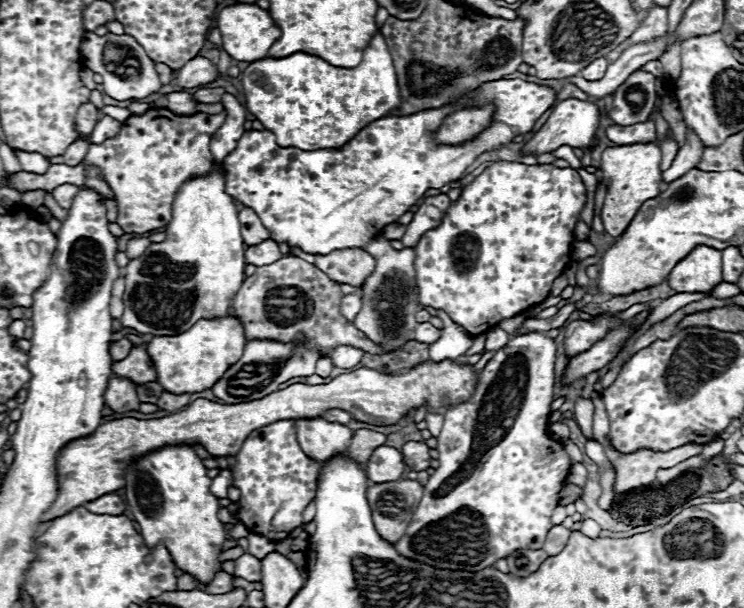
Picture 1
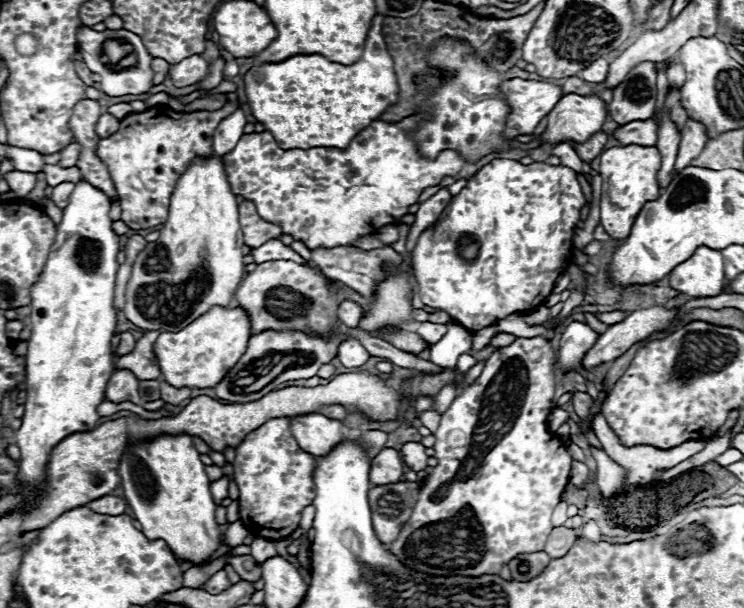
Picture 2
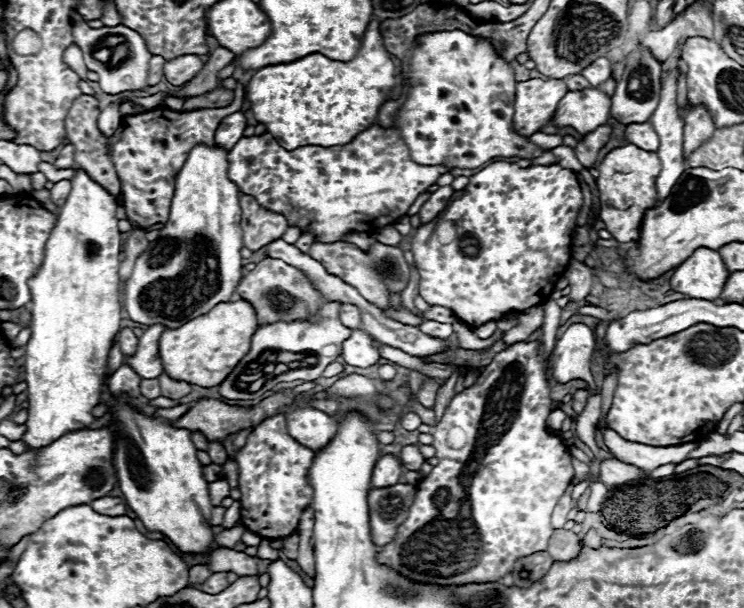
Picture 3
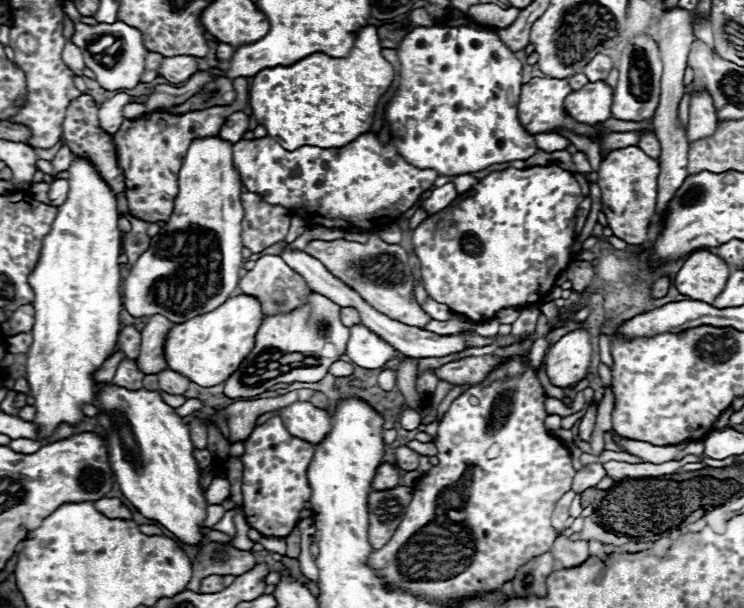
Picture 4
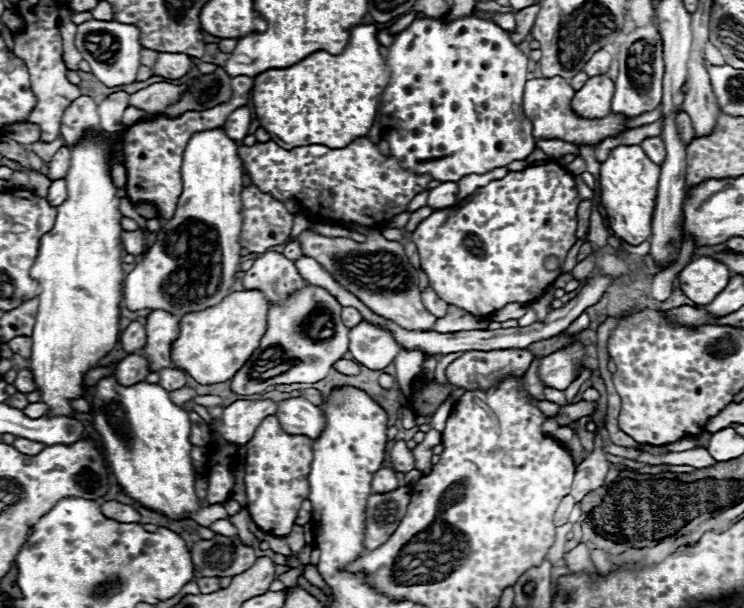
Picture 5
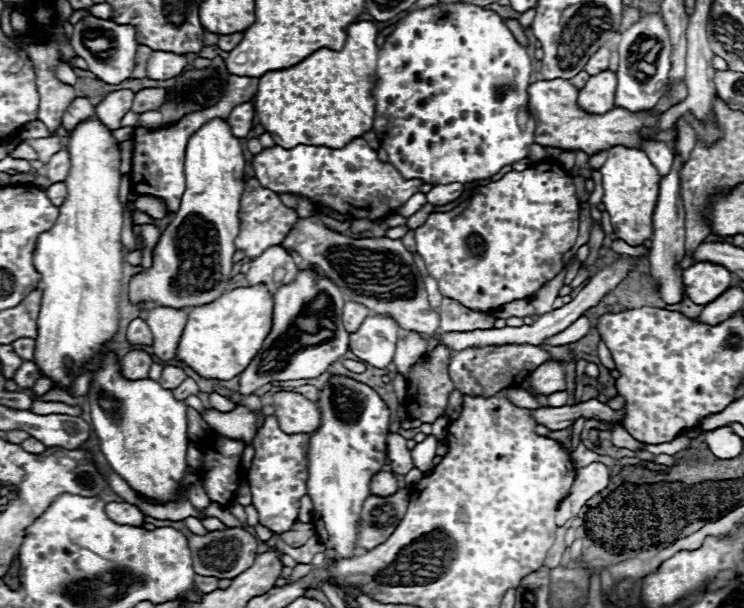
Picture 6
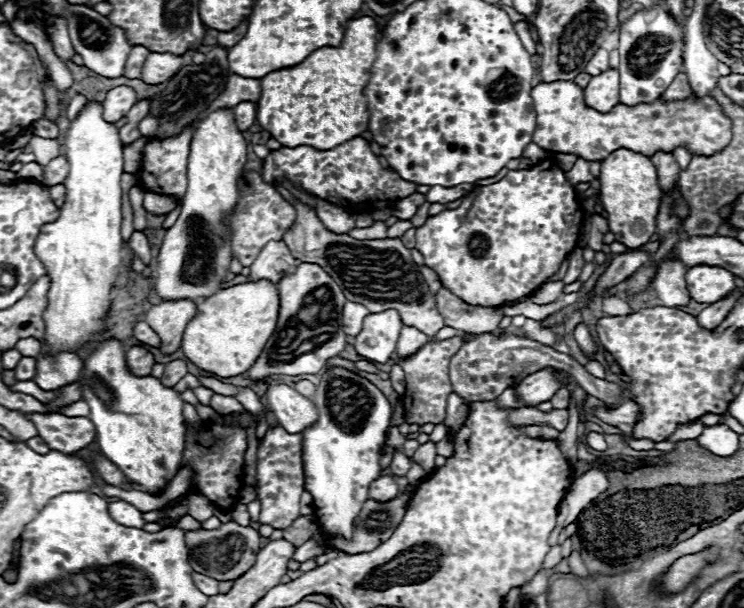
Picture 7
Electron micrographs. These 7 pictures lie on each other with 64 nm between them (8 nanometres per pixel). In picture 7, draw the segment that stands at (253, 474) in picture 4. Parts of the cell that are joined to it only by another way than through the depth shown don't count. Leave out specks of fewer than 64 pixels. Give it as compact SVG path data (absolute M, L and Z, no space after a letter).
M272 426L258 442L256 496L260 500L260 524L286 530L300 516L300 496L304 492L302 442L304 434L288 434L282 426Z

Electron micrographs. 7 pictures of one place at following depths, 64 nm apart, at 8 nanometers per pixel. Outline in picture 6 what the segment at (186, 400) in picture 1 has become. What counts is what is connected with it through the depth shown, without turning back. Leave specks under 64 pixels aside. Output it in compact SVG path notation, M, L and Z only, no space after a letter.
M164 366L162 376L160 376L158 382L160 382L160 386L164 386L164 388L168 388L168 390L174 390L174 388L180 386L184 380L186 380L186 374L184 374L182 368L178 368L178 366Z

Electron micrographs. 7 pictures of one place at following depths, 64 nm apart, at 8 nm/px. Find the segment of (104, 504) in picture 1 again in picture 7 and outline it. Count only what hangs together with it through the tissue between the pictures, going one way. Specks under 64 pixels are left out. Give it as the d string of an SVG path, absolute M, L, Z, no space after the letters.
M112 502L108 504L108 514L120 522L122 526L132 526L132 528L144 528L144 518L142 518L142 512L136 510L132 504L128 502Z

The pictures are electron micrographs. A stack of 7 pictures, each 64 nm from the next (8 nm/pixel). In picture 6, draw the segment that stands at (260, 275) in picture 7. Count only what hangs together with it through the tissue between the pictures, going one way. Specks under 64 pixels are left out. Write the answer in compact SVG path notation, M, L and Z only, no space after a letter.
M270 246L264 250L264 254L252 260L250 270L246 272L248 286L264 284L270 294L276 294L276 290L284 284L292 284L296 276L298 268L282 246Z

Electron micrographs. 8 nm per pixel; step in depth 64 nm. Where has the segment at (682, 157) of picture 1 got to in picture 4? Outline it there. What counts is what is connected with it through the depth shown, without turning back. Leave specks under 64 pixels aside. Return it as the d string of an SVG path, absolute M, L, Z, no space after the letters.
M698 92L690 96L690 118L686 128L688 142L692 144L700 138L712 136L716 126L718 126L718 118L716 118L716 108L712 104L712 98L706 92Z

